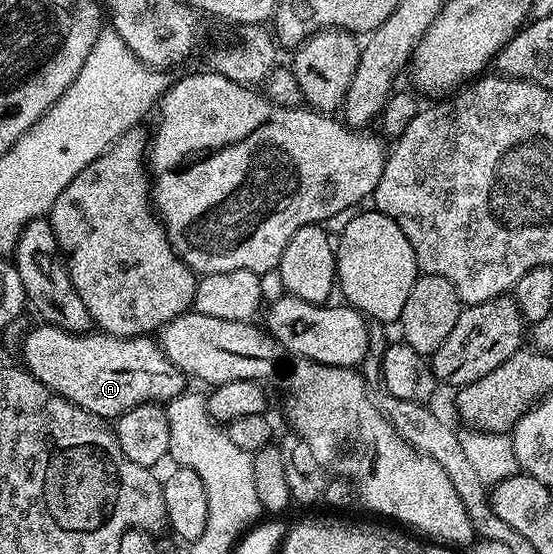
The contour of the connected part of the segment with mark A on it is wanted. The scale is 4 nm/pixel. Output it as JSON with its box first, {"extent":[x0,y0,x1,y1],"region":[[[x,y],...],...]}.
{"extent":[22,324,187,420],"region":[[[38,324],[26,338],[26,351],[23,352],[22,358],[25,369],[49,390],[55,390],[69,402],[74,402],[80,408],[107,420],[116,420],[124,412],[143,406],[145,402],[165,404],[187,389],[187,375],[183,374],[180,368],[176,368],[172,360],[168,360],[161,345],[150,336],[117,338],[101,332],[70,334],[59,326]]]}

